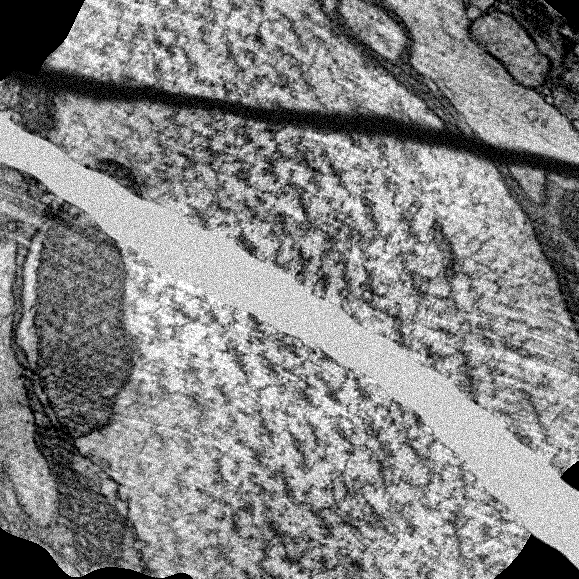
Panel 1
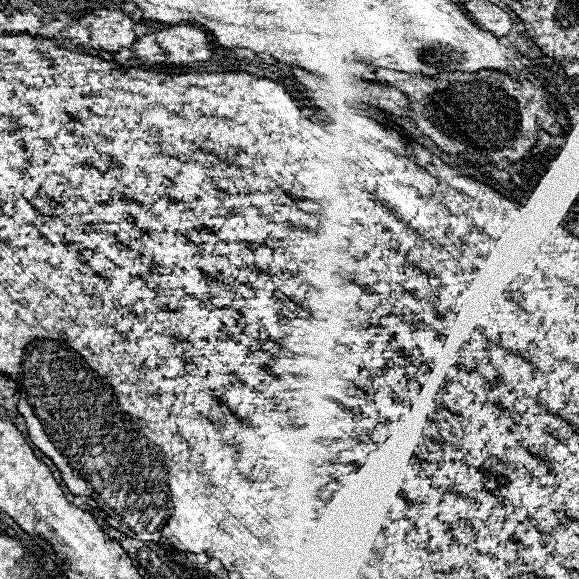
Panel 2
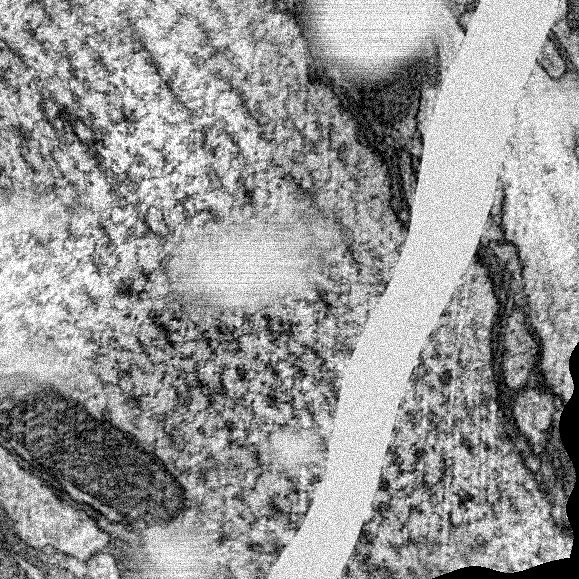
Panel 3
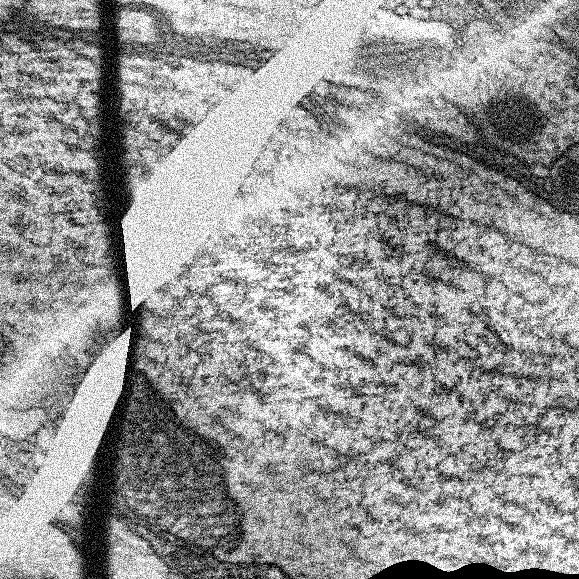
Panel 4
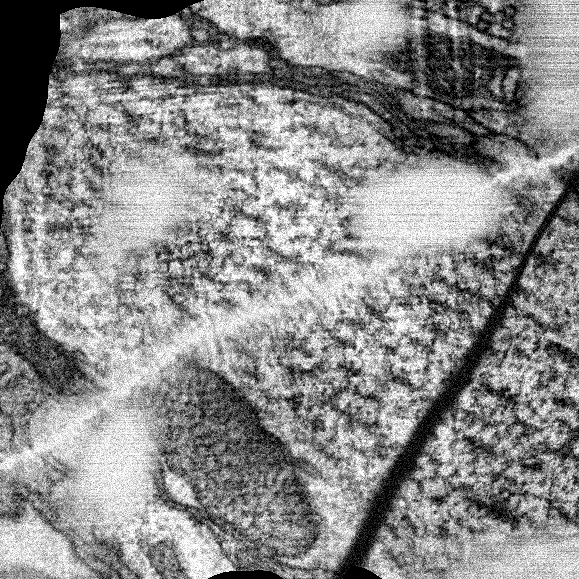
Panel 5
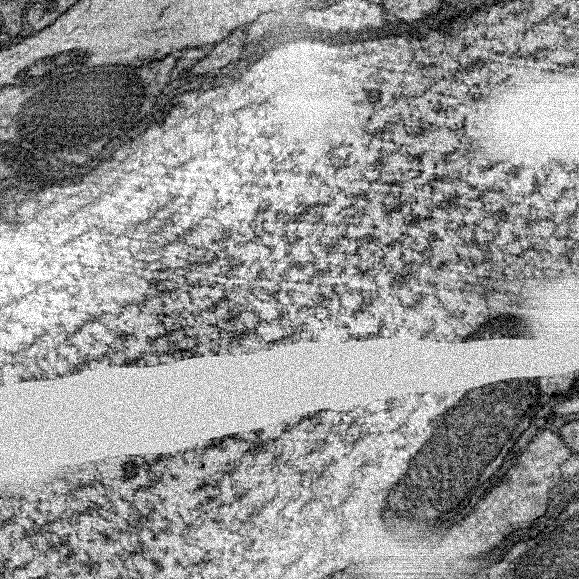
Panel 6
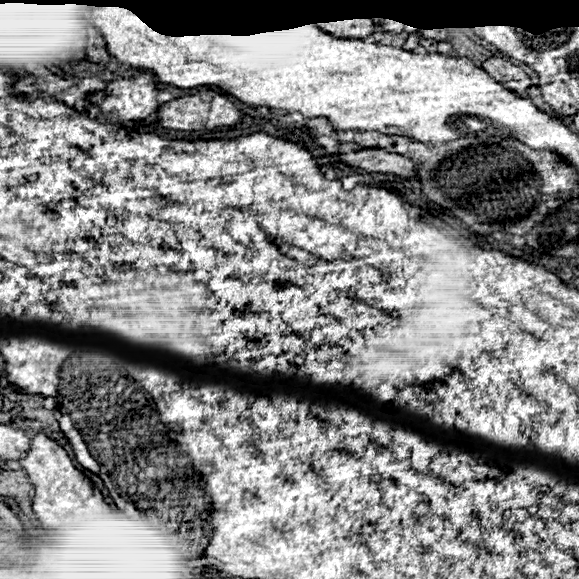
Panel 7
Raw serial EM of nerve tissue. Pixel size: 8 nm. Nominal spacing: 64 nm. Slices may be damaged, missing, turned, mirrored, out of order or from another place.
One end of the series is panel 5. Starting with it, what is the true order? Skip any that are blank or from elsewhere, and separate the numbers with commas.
5, 4, 1, 2, 7, 3, 6

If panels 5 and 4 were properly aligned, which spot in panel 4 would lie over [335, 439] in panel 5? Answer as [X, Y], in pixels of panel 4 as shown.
[262, 429]

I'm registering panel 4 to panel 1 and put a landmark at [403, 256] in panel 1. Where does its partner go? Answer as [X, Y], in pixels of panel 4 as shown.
[377, 256]

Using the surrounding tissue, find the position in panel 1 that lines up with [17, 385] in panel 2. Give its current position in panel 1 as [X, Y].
[46, 209]

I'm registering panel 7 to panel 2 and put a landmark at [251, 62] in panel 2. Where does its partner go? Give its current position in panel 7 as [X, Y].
[273, 121]

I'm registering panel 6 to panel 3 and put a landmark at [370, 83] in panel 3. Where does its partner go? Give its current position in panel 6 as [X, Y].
[95, 118]

